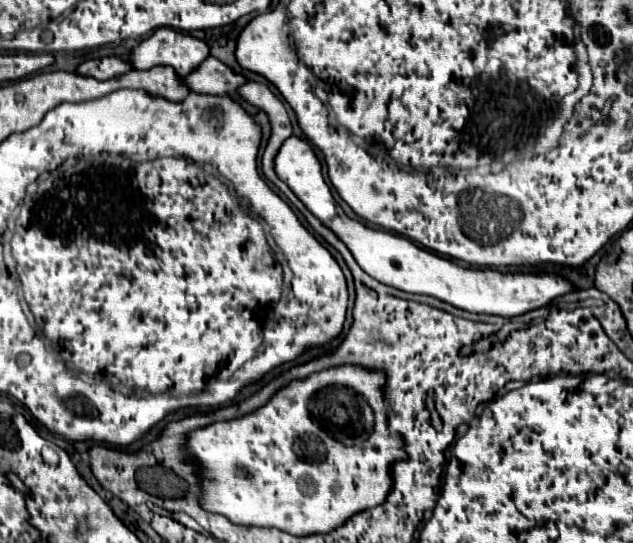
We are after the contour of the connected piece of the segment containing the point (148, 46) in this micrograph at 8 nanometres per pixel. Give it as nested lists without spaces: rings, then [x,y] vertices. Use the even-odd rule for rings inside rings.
[[[158,28],[130,52],[128,62],[134,70],[172,66],[178,76],[188,76],[208,54],[210,50],[202,40],[172,28]]]

